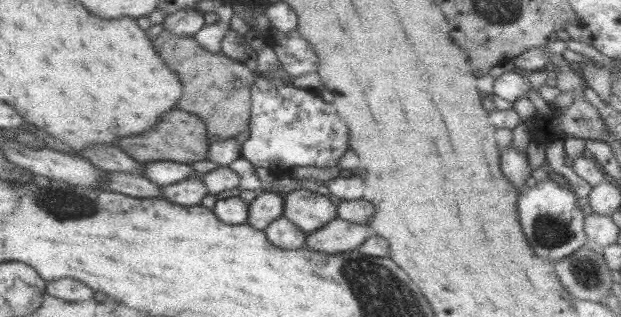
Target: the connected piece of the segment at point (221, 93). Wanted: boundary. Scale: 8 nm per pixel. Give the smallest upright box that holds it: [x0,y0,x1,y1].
[151,30,257,143]

